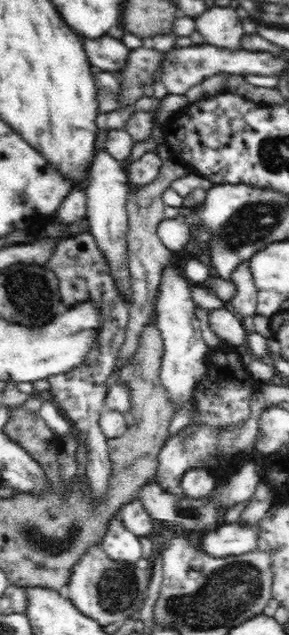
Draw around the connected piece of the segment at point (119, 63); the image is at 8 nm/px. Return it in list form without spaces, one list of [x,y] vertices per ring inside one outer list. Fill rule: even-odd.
[[[102,34],[97,38],[85,37],[82,40],[91,65],[112,73],[118,73],[125,66],[129,49],[122,40],[110,37],[108,34]]]

